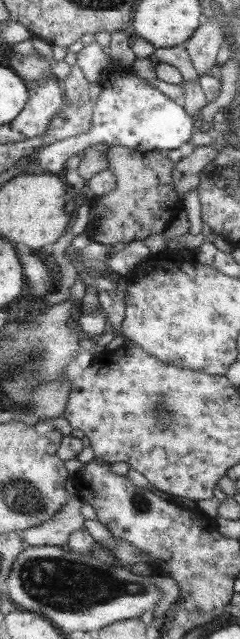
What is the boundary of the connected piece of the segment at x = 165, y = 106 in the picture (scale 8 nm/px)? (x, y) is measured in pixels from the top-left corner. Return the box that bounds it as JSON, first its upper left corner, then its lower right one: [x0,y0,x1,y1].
[37,62,196,173]

